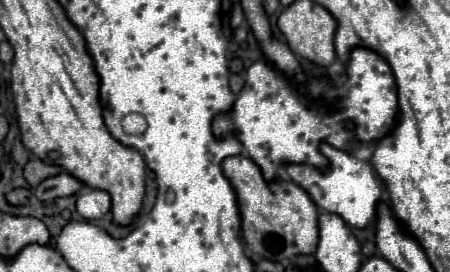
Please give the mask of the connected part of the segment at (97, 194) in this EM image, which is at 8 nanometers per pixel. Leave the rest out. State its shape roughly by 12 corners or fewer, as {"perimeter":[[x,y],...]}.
{"perimeter":[[87,190],[77,198],[77,212],[97,220],[111,210],[103,190]]}

